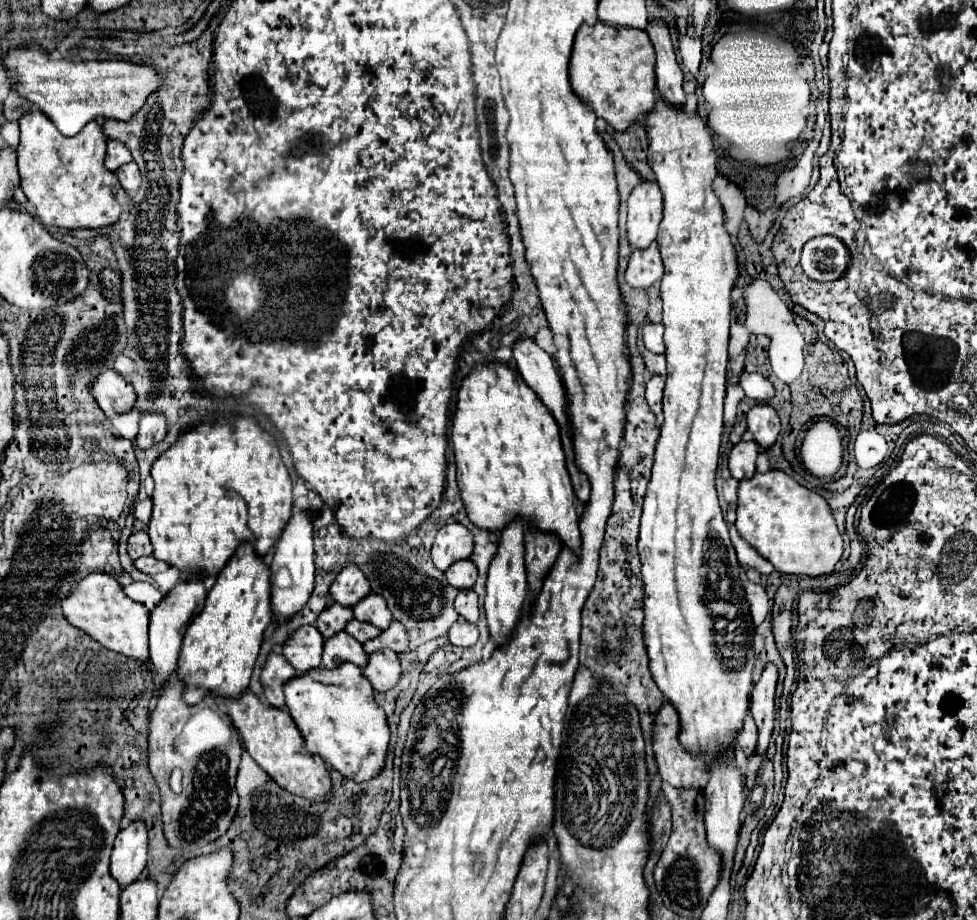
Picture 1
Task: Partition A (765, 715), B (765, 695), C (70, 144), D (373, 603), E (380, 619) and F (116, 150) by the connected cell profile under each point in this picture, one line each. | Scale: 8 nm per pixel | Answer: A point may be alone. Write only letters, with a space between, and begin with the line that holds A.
A B
C
D E
F

